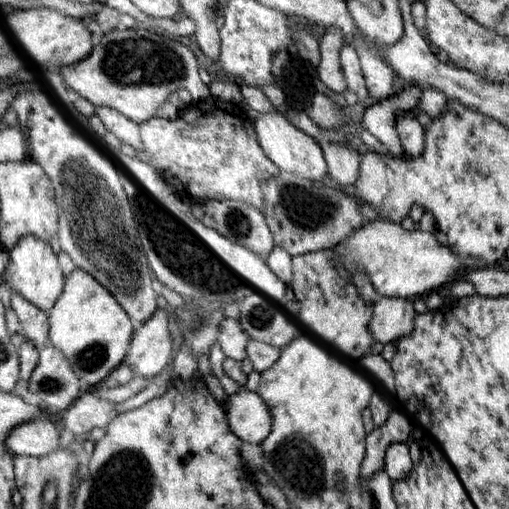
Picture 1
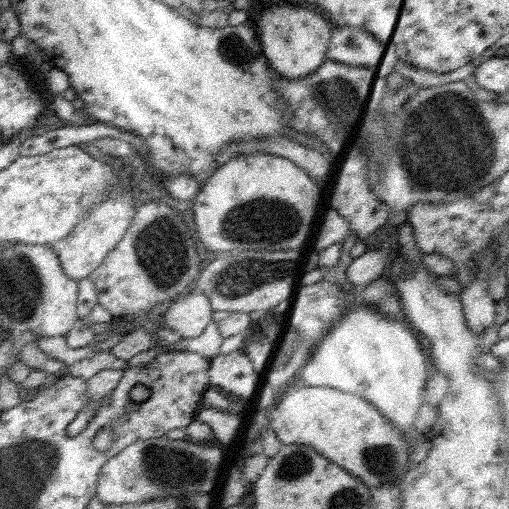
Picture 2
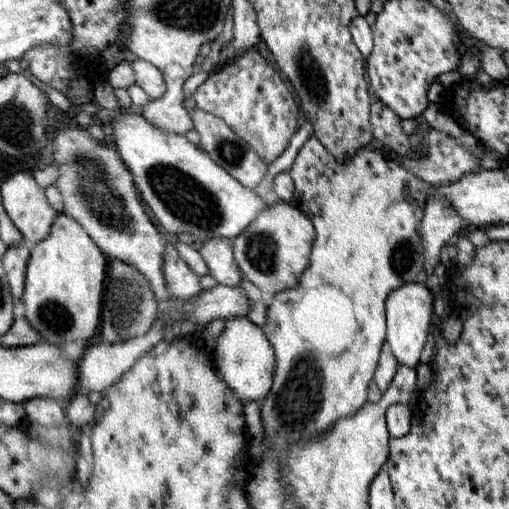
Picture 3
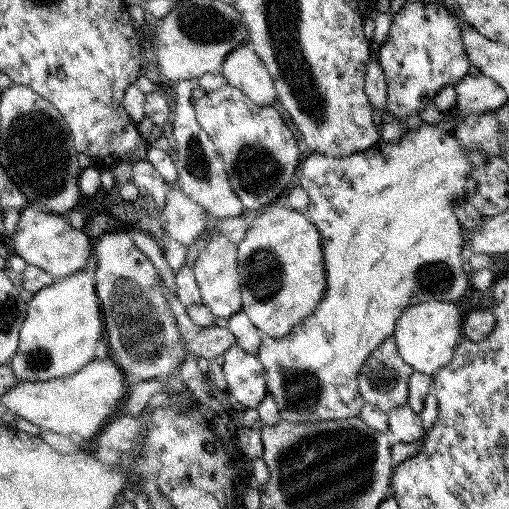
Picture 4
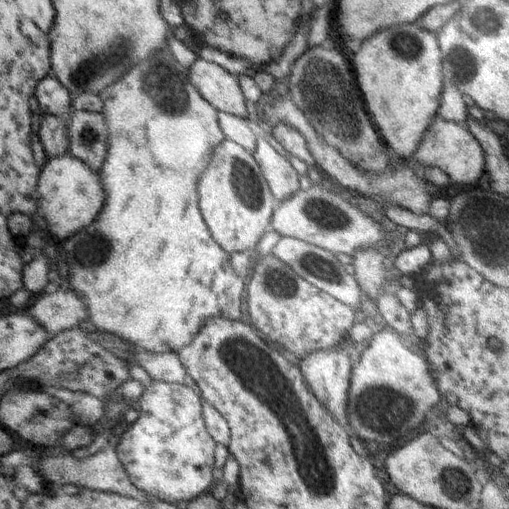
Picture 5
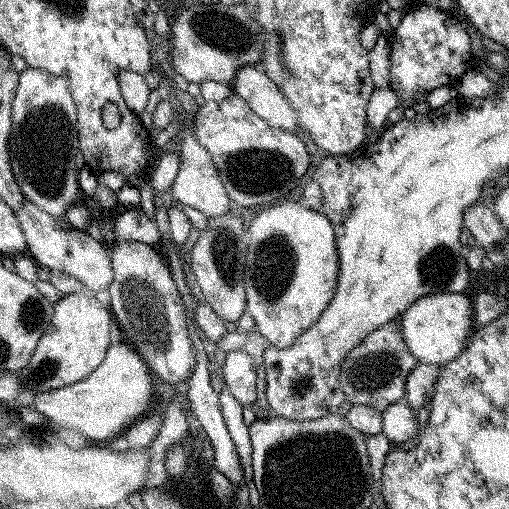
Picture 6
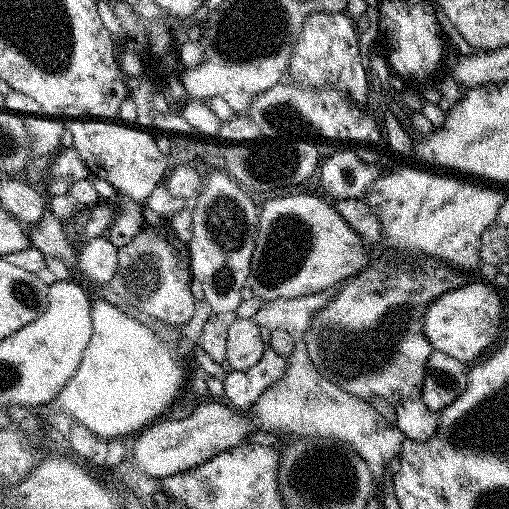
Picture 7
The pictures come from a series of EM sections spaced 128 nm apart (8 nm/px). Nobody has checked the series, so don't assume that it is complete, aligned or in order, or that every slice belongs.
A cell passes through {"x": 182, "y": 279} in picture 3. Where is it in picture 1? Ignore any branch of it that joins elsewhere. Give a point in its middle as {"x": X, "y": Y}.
{"x": 150, "y": 353}

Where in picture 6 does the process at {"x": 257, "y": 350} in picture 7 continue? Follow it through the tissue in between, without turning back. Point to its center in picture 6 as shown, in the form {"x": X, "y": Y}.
{"x": 241, "y": 372}

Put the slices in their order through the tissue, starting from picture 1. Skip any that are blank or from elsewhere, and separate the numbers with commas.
1, 3, 5, 4, 6, 2, 7

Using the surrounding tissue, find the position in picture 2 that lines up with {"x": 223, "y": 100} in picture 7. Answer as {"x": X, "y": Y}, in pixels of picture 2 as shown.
{"x": 78, "y": 292}

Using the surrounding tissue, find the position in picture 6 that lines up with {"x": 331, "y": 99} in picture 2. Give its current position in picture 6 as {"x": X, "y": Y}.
{"x": 383, "y": 354}

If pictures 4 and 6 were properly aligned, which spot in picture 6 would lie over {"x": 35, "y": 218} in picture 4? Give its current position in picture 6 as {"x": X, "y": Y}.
{"x": 41, "y": 221}

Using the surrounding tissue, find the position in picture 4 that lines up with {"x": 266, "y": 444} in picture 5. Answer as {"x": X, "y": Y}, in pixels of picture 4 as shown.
{"x": 326, "y": 34}

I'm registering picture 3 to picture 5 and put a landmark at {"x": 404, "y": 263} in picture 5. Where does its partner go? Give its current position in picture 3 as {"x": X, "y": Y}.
{"x": 125, "y": 127}

